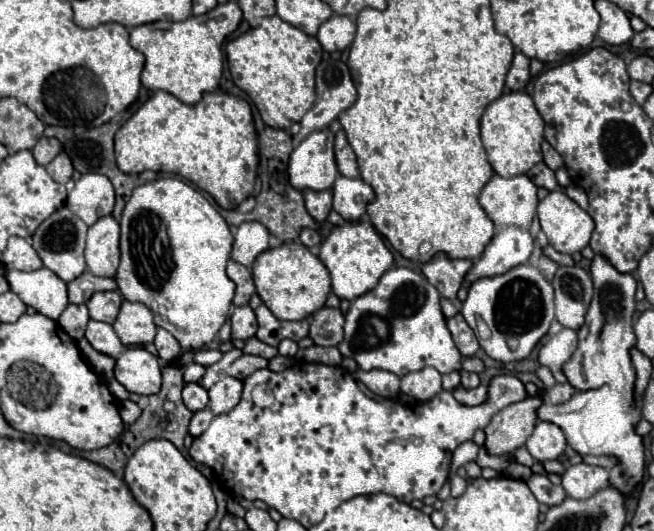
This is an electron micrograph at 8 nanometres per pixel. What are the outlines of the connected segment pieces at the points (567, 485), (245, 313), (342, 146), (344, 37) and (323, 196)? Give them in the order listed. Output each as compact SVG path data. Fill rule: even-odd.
M583 462L577 466L569 466L561 478L565 492L571 498L589 498L595 492L611 486L609 472L605 468L589 466Z
M239 306L231 314L231 326L233 326L233 338L249 340L257 332L257 318L255 312L249 306Z
M343 130L337 132L335 136L335 162L339 168L339 174L347 176L347 178L357 178L359 176L359 168L357 168L357 158L353 154L353 148L347 142L347 136Z
M333 14L327 22L323 22L317 34L317 40L327 52L345 50L353 42L353 38L355 38L355 22L339 14Z
M305 190L305 206L307 206L307 212L317 222L325 222L327 220L327 214L331 210L331 200L333 200L333 192L331 190L323 190L323 192Z

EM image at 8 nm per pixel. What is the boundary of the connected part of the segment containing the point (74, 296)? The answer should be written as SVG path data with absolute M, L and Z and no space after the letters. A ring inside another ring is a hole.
M85 270L79 278L67 284L69 288L69 302L73 304L85 304L95 292L107 292L117 290L117 282L113 278L99 278Z

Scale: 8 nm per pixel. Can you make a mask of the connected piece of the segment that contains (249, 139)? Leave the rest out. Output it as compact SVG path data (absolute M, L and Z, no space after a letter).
M157 90L115 134L117 166L125 174L143 170L179 174L225 208L237 208L251 196L257 178L257 134L247 100L211 92L197 104L183 104Z

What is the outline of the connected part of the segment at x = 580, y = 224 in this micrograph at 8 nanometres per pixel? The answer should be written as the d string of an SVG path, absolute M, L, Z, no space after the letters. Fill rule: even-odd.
M553 190L539 202L537 216L549 244L563 254L581 252L595 230L593 218L579 208L563 190Z

